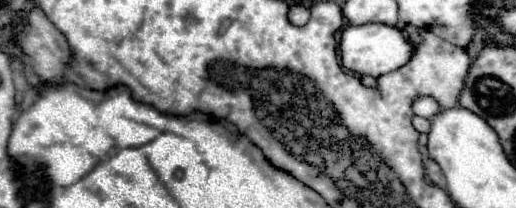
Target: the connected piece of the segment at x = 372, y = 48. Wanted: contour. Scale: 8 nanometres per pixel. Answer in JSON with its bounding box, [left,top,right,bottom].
[340,24,410,78]

